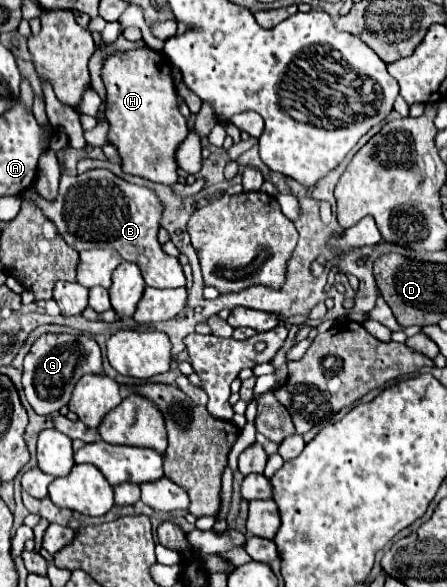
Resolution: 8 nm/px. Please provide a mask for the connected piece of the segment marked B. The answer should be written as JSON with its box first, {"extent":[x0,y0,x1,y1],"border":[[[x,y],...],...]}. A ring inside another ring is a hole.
{"extent":[30,170,186,288],"border":[[[88,170],[80,176],[60,176],[60,194],[54,202],[42,200],[38,194],[30,194],[48,218],[56,224],[58,232],[74,250],[90,248],[114,248],[128,262],[136,262],[146,286],[152,288],[180,288],[186,284],[186,276],[178,258],[162,252],[158,242],[158,220],[162,214],[160,200],[144,186],[128,184],[114,176],[110,170]]]}

